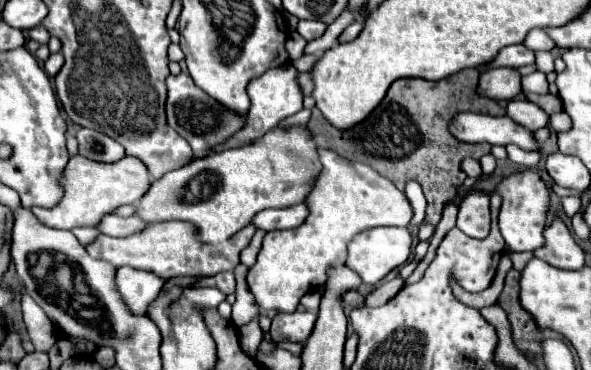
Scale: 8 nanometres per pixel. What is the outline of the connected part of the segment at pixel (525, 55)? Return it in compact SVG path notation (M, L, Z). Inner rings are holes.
M516 44L516 46L508 46L504 48L494 62L490 62L488 66L484 68L498 68L498 66L512 66L512 68L520 68L520 66L526 66L526 64L534 64L536 56L534 56L534 50L526 48L524 44Z

